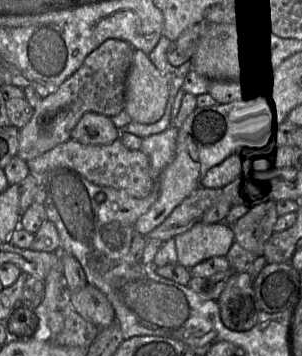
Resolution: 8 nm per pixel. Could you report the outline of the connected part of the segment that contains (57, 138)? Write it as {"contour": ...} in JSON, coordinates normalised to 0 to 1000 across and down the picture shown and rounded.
{"contour":[[[354,110],[328,132],[308,140],[278,169],[268,188],[195,250],[139,275],[113,303],[99,340],[60,365],[56,435],[83,455],[113,447],[142,430],[175,419],[189,407],[225,396],[235,374],[265,329],[285,315],[315,315],[374,329],[411,306],[414,236],[427,194],[437,180],[447,138],[440,129],[397,110]]]}

